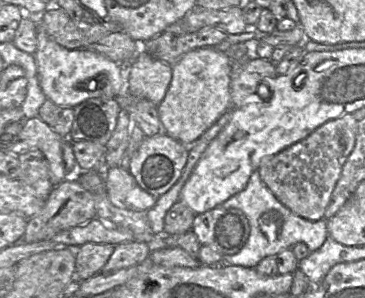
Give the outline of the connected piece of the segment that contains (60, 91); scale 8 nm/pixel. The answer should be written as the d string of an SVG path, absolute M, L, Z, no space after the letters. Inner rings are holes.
M39 28L37 39L38 47L33 57L36 61L39 84L46 98L55 104L62 107L74 108L90 98L106 97L115 99L129 94L127 68L123 68L120 64L92 50L67 49L51 39L44 31L40 31ZM94 79L97 83L95 86L97 90L90 91L87 88L87 84Z

